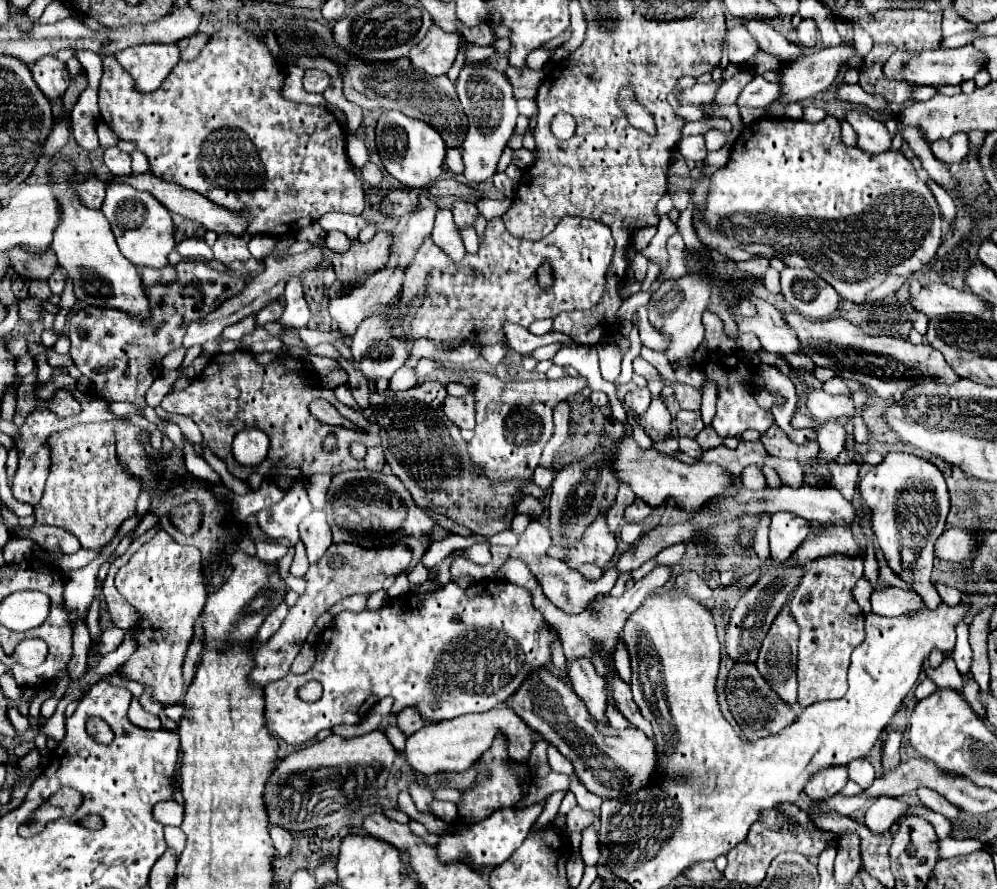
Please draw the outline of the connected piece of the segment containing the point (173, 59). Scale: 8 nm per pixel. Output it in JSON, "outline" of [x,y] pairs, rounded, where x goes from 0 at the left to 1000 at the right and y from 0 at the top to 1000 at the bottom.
{"outline":[[[140,49],[114,61],[120,74],[132,85],[134,101],[148,106],[158,101],[162,90],[179,72],[179,54],[175,49]]]}

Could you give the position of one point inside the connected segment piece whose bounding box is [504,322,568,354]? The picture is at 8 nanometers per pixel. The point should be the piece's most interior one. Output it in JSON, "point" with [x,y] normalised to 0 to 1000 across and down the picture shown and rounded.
{"point":[521,381]}

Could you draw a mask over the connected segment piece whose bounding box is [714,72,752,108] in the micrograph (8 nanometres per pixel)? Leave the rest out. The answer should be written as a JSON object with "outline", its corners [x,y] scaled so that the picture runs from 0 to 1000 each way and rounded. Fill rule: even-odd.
{"outline":[[[742,81],[738,83],[736,88],[728,90],[722,94],[722,99],[718,101],[718,108],[716,108],[716,117],[720,117],[722,121],[724,119],[734,119],[738,117],[738,110],[742,106],[742,101],[754,90],[754,85],[750,81]]]}

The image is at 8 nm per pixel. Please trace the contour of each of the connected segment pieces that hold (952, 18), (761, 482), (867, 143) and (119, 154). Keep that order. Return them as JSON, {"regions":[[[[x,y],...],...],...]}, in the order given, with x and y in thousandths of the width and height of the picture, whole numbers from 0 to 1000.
{"regions":[[[[955,9],[947,11],[947,40],[957,40],[957,38],[965,38],[971,34],[977,34],[979,29],[969,25],[967,20],[963,20]]],[[[758,522],[748,524],[748,526],[744,529],[744,533],[742,533],[742,540],[744,540],[744,544],[746,544],[750,551],[766,551],[766,549],[770,547],[764,526],[758,524]]],[[[851,124],[849,135],[855,139],[855,144],[859,144],[861,164],[865,169],[869,169],[873,173],[881,173],[895,164],[895,153],[887,144],[885,135],[879,135],[865,124]]],[[[118,164],[104,169],[104,182],[114,198],[132,198],[132,178],[130,173],[118,169]]]]}

